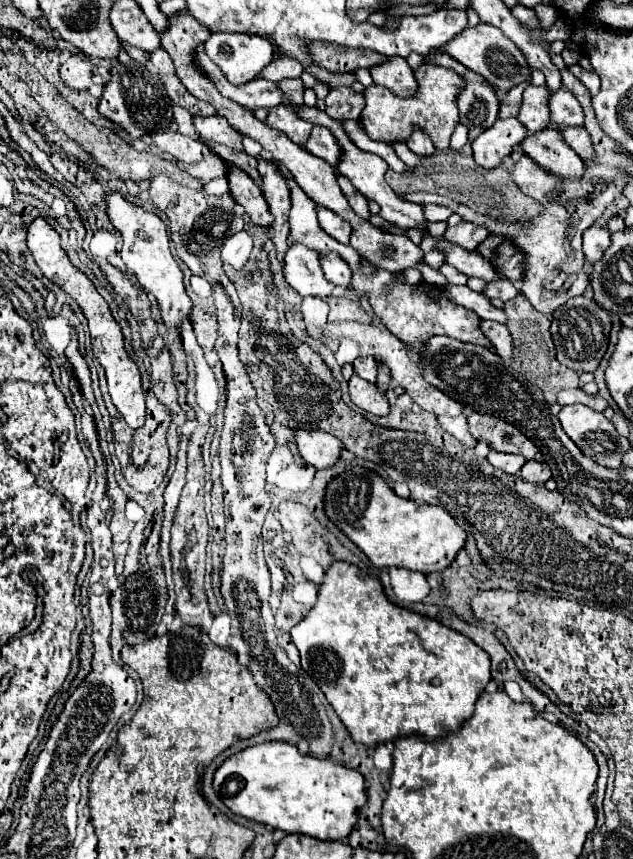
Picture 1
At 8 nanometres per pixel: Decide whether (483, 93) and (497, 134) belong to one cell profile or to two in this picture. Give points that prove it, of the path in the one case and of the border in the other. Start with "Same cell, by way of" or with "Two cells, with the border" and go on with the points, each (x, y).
Two cells, with the border (471, 142), (478, 135), (486, 131), (486, 129), (492, 127), (496, 119), (499, 118)

